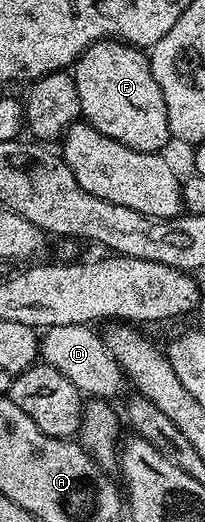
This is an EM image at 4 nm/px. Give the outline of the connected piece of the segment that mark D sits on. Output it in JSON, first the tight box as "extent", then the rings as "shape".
{"extent":[38,325,125,399],"shape":[[[91,325],[49,327],[42,334],[38,356],[42,364],[52,365],[54,369],[61,371],[65,379],[79,388],[80,394],[93,399],[115,399],[123,385],[125,387],[125,376],[102,336],[98,332],[95,334],[93,330]]]}

